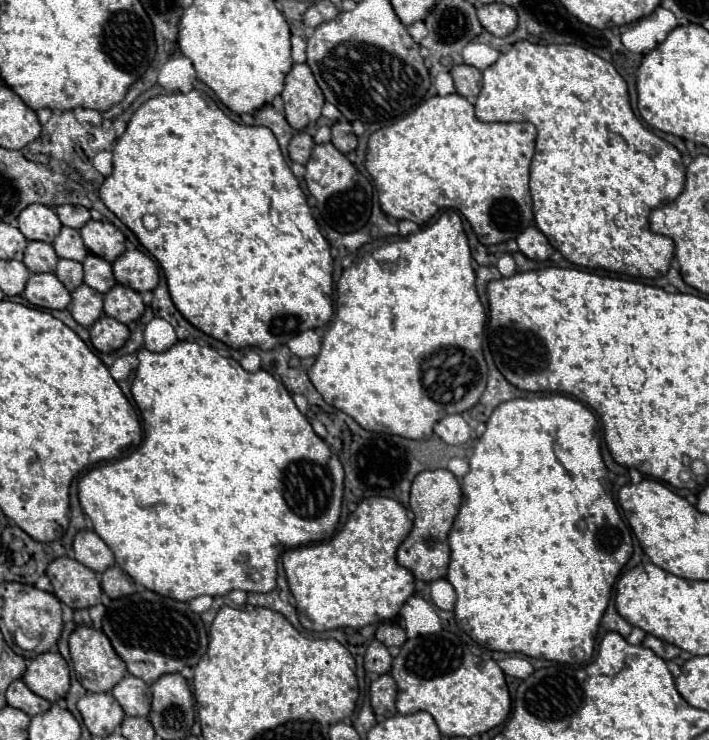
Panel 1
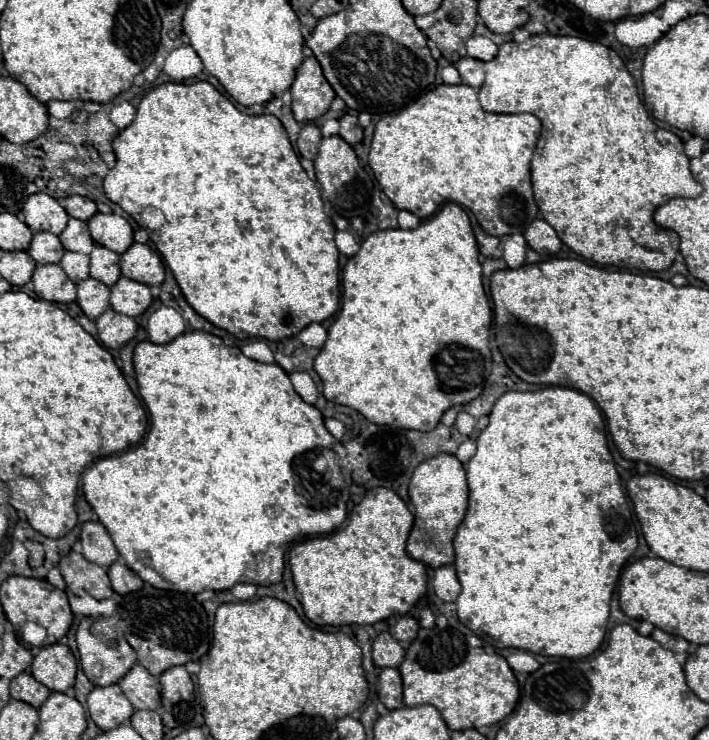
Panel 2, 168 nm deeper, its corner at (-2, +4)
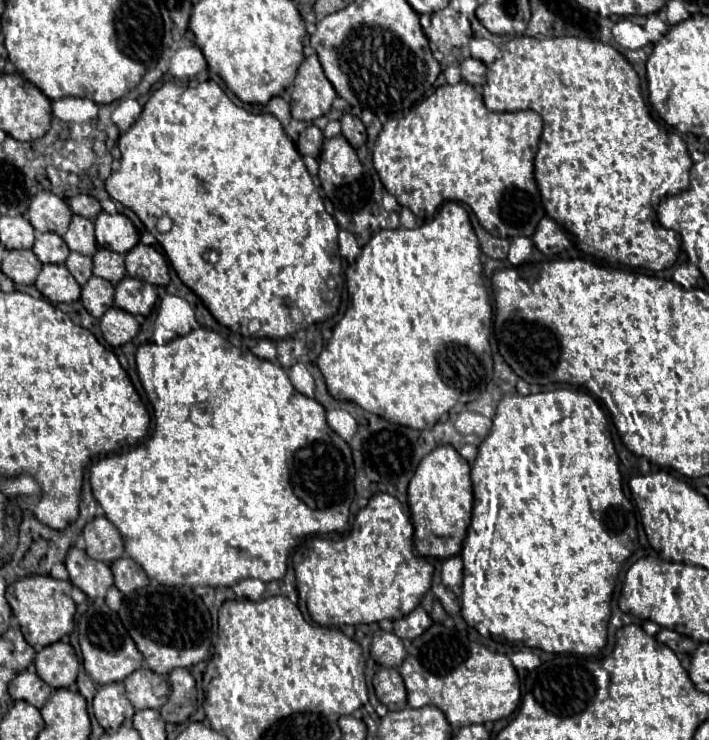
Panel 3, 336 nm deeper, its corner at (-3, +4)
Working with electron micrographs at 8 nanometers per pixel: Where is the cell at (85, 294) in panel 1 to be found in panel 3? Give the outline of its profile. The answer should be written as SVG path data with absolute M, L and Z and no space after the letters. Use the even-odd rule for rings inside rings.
M92 276L82 286L82 304L94 316L100 318L108 308L114 306L114 286L98 276Z

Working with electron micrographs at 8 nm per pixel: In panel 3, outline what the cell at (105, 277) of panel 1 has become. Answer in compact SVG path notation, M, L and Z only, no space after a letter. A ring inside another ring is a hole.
M100 248L94 254L94 274L108 280L110 284L118 284L124 276L126 276L126 268L124 268L124 256L118 252L112 252L108 248Z

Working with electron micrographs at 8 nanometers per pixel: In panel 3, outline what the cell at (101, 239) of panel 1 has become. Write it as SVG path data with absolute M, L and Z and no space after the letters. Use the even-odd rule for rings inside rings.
M100 212L98 218L94 220L94 226L96 226L98 246L114 250L118 254L126 254L140 240L138 230L134 228L132 220L124 214L110 216L108 212Z

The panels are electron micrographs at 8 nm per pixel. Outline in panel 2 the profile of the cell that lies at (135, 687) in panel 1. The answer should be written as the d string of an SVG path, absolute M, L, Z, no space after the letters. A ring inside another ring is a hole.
M135 664L119 682L123 696L137 710L155 710L159 698L159 680L151 676L143 666Z

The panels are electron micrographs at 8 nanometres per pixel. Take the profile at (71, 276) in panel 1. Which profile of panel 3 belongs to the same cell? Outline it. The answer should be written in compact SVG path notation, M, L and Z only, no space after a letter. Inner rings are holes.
M70 252L68 260L66 260L66 268L76 278L78 284L84 284L92 276L92 258L88 258L80 252Z

